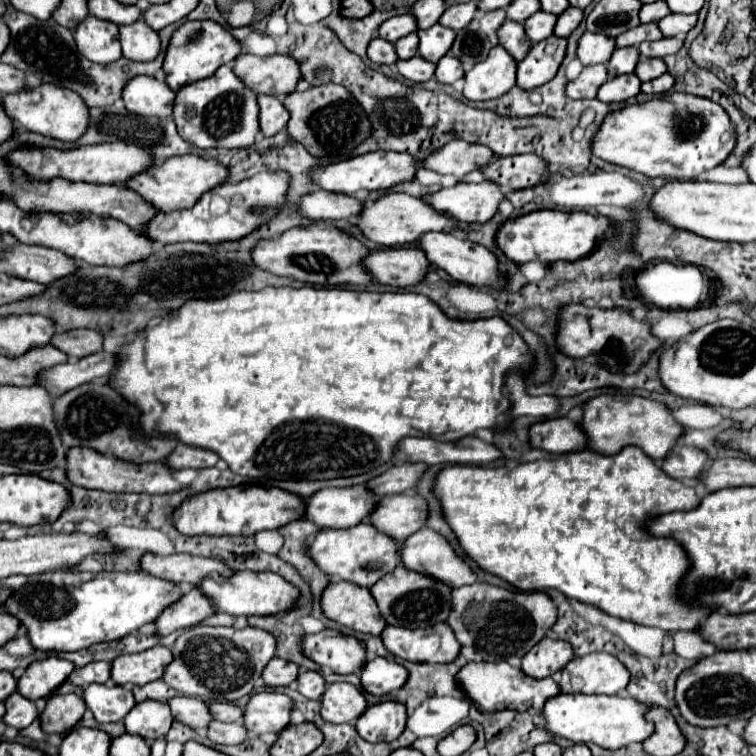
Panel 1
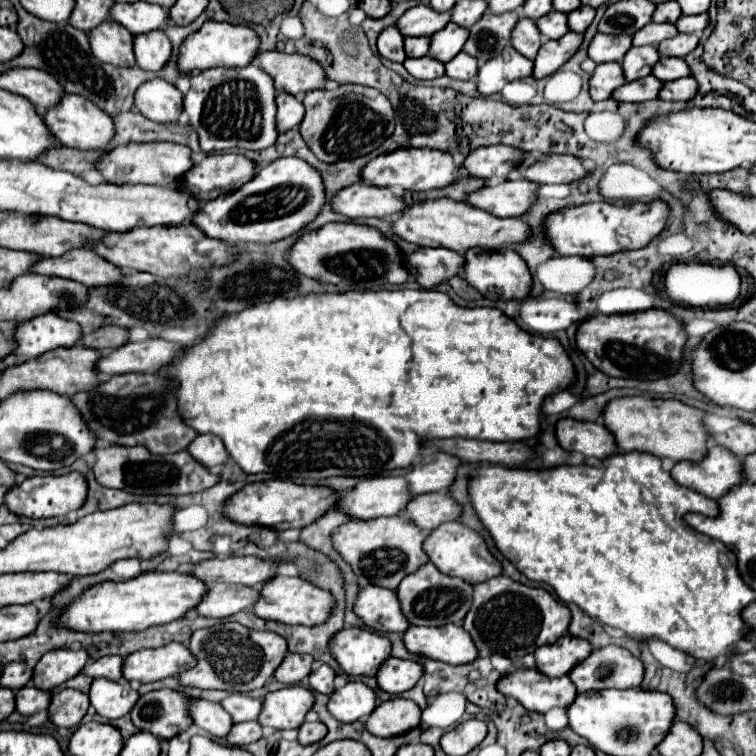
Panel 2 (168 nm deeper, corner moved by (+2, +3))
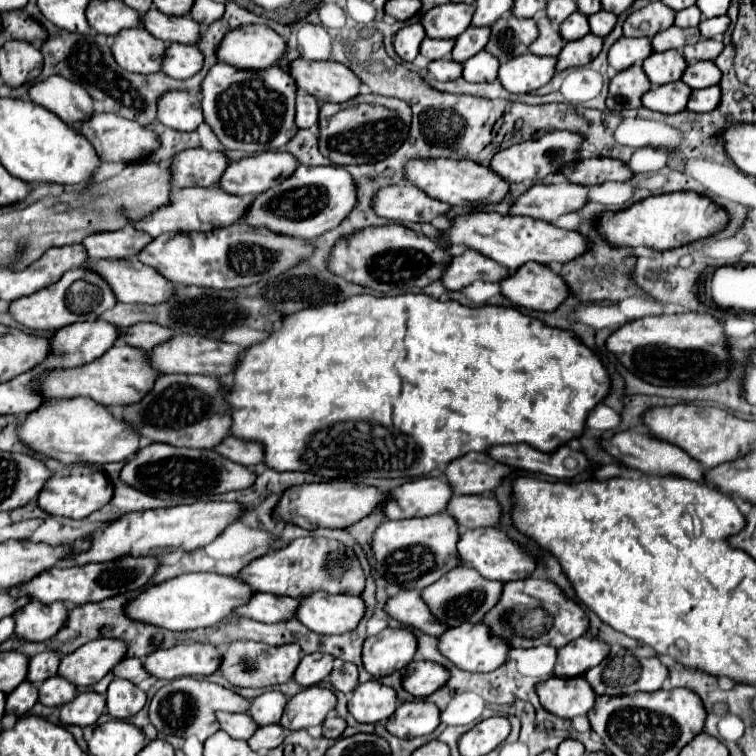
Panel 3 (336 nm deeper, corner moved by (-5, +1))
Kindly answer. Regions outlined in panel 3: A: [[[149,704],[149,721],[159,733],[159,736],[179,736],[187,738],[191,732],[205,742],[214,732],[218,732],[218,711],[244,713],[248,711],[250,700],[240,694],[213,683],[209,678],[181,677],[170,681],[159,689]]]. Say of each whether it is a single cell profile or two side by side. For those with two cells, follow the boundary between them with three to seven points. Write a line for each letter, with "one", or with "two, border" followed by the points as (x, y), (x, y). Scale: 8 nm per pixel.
A: one

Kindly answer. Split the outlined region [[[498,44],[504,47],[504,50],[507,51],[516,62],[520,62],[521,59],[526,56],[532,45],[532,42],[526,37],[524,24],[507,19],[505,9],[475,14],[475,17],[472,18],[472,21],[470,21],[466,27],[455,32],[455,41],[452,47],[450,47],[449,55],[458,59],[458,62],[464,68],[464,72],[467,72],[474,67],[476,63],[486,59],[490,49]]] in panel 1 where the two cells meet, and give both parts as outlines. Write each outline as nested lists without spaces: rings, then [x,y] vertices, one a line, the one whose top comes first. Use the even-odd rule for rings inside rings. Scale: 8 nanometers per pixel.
[[[505,9],[477,13],[466,27],[455,32],[449,55],[458,59],[464,72],[486,59],[490,49],[499,44],[497,31],[506,18]]]
[[[507,19],[502,22],[502,26],[498,28],[497,38],[499,45],[516,60],[520,62],[526,56],[532,42],[526,37],[524,24],[517,21]]]

